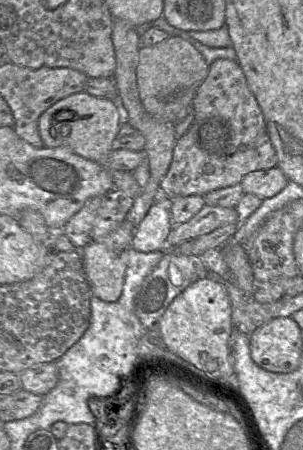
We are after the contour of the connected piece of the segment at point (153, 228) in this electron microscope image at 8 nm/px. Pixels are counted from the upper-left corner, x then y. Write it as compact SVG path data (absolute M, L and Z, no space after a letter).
M160 198L136 227L132 248L139 252L165 250L167 237L174 225L171 219L170 198Z

